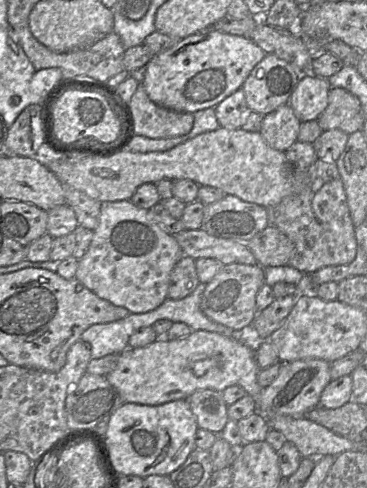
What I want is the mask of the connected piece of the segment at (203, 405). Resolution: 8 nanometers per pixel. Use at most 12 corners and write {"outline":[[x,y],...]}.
{"outline":[[196,390],[188,397],[201,429],[220,434],[228,422],[223,394]]}

